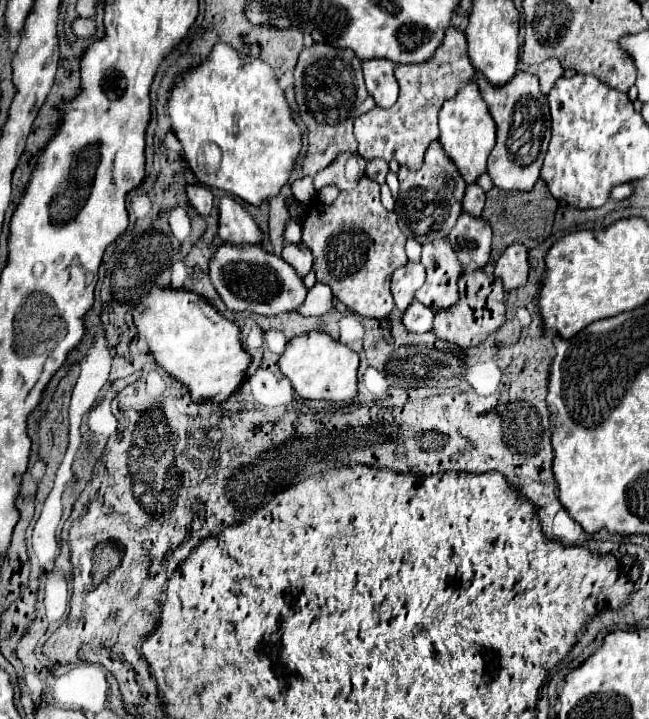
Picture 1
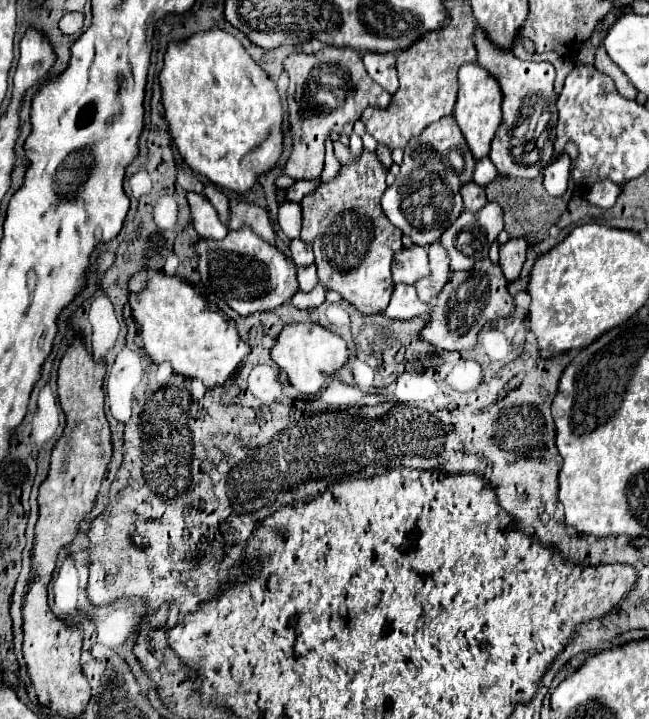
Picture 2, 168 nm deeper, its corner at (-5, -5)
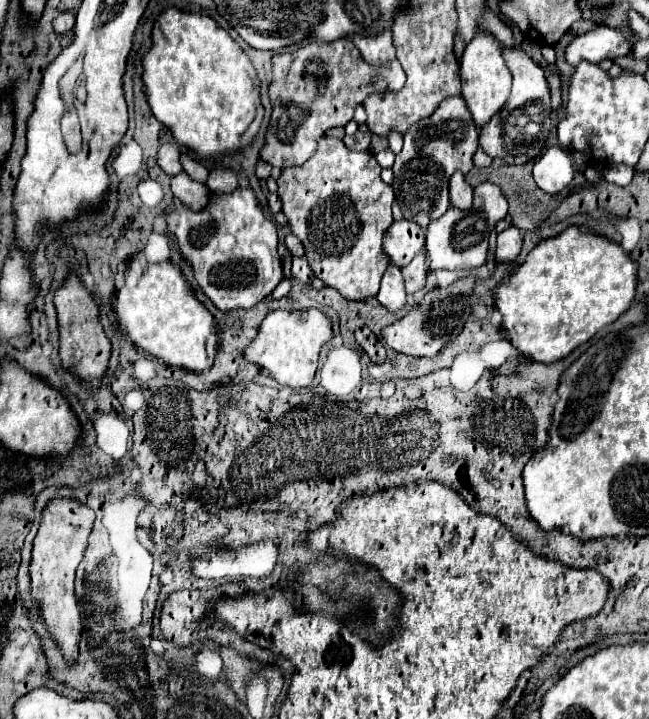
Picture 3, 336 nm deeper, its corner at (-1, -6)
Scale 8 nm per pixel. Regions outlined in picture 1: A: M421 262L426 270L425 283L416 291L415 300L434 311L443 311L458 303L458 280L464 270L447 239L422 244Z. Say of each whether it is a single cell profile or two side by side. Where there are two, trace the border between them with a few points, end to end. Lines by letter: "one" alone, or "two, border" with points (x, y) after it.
A: one

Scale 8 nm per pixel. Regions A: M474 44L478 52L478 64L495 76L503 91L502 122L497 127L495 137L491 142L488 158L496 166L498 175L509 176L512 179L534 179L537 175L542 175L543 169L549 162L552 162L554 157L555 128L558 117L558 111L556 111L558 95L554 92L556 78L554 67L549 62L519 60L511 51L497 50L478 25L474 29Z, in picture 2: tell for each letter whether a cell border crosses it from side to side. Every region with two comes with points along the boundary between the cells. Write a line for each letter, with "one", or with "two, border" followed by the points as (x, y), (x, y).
A: one

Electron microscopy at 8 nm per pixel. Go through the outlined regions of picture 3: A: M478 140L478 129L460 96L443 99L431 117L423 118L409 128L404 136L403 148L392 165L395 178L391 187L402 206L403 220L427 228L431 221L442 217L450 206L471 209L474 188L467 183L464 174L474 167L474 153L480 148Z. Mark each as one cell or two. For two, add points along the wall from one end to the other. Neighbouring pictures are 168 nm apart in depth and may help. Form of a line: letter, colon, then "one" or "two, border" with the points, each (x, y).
A: two, border (464, 171), (458, 169), (448, 180), (449, 201), (451, 205)

